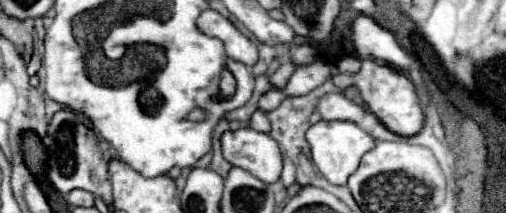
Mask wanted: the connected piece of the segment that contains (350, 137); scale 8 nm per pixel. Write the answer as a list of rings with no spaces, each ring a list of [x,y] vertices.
[[[321,120],[321,122],[313,124],[305,136],[311,146],[311,160],[315,162],[317,170],[331,184],[345,184],[347,178],[357,170],[363,154],[375,146],[375,140],[353,122],[339,122],[339,120],[325,122],[325,120]]]

